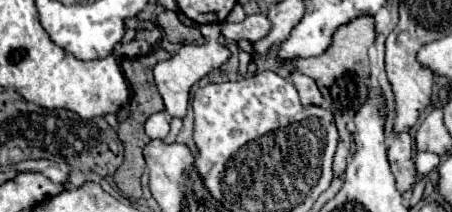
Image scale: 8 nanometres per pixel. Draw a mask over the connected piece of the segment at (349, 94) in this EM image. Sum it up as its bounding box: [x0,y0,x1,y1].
[295,16,375,178]

